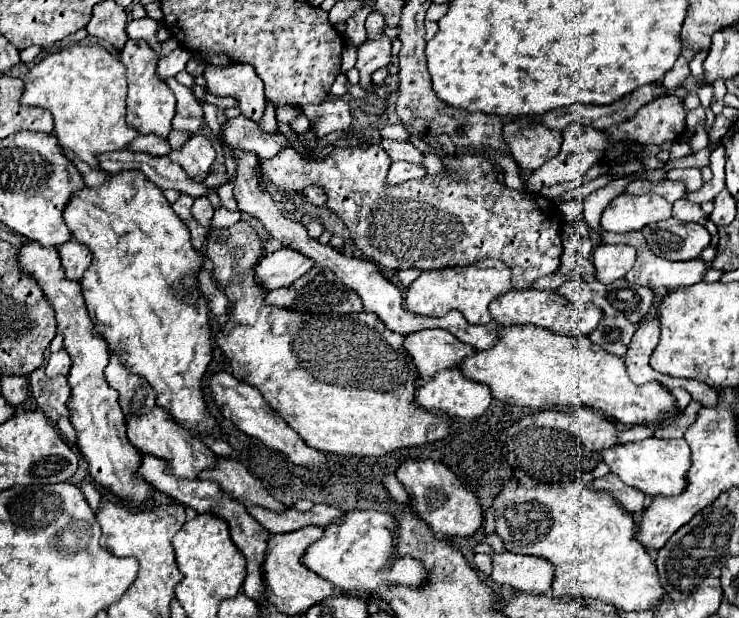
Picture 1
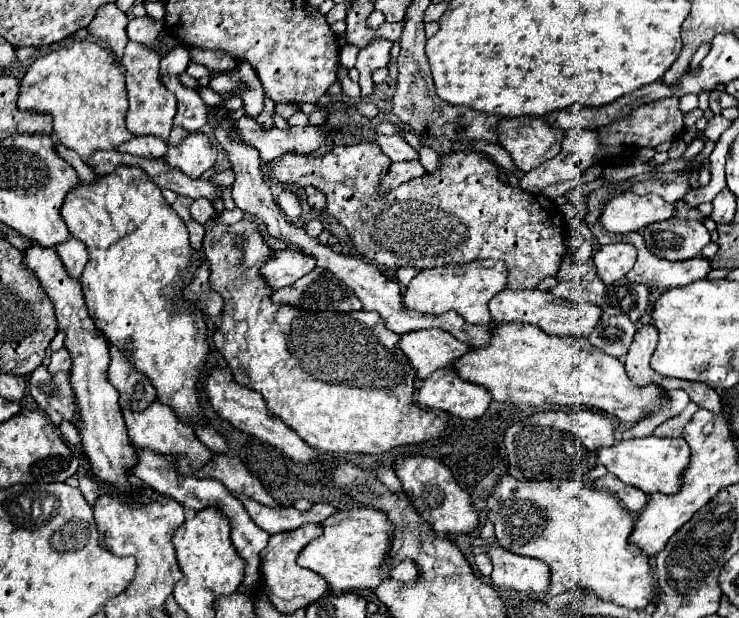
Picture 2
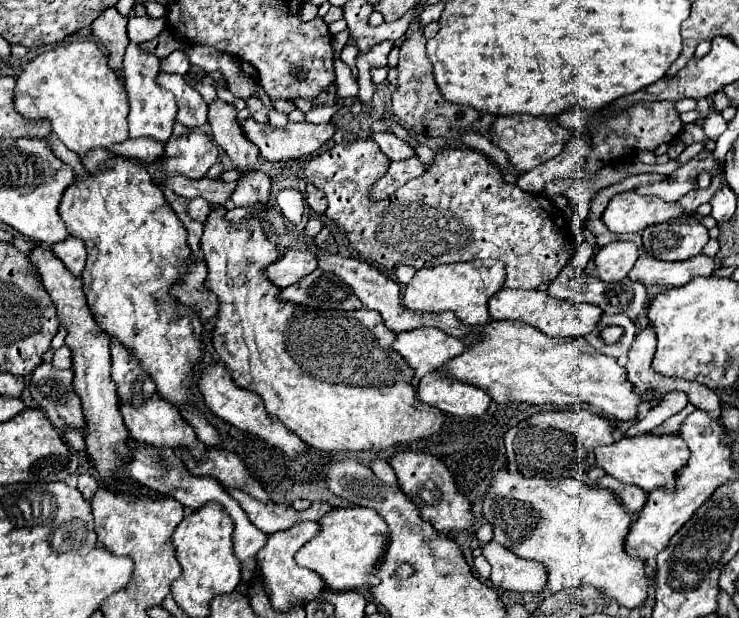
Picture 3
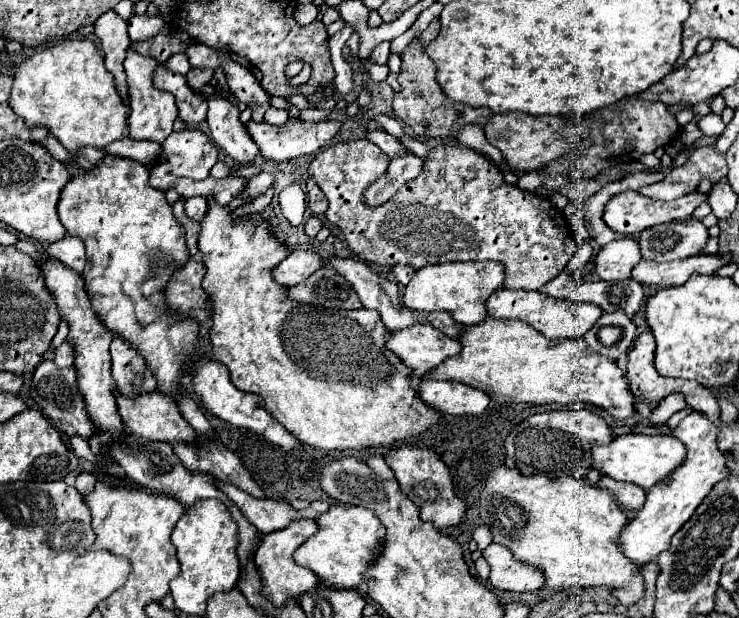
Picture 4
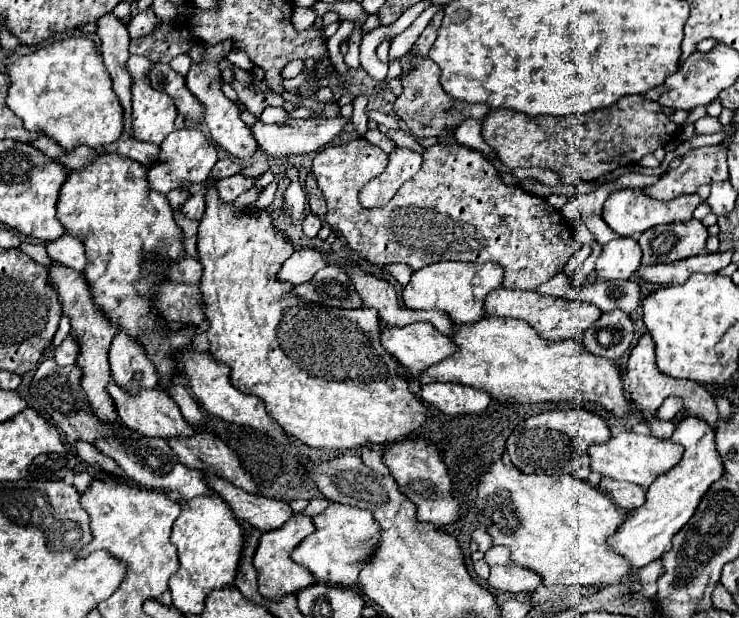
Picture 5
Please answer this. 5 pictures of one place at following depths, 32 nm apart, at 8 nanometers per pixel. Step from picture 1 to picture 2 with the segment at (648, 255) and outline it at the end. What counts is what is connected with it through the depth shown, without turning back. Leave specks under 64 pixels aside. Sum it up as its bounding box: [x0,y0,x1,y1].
[588,224,710,290]

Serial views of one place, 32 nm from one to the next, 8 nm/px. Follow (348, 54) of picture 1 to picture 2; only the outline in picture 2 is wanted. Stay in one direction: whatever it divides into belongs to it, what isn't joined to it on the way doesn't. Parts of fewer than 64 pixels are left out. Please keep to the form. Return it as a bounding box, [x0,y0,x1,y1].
[340,44,359,70]

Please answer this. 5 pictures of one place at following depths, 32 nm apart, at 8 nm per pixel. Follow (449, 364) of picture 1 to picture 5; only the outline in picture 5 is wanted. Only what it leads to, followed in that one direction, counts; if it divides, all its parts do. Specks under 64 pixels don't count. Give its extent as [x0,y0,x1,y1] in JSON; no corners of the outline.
[382,322,458,378]

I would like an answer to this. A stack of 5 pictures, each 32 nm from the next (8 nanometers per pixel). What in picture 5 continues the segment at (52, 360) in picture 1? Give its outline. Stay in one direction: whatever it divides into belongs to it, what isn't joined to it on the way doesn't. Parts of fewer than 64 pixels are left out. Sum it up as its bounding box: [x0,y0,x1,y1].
[54,336,78,366]

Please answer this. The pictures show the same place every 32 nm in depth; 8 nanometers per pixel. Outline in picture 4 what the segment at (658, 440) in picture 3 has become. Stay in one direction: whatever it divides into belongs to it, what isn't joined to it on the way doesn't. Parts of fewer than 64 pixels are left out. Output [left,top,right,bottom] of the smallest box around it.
[592,434,686,490]

